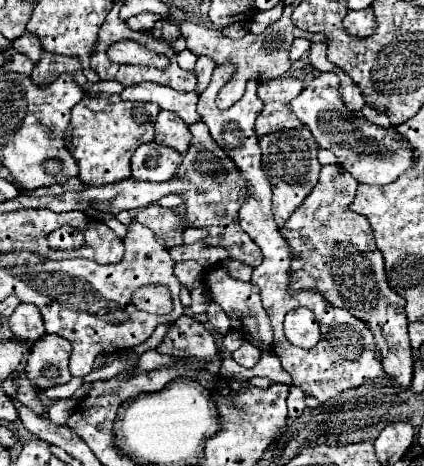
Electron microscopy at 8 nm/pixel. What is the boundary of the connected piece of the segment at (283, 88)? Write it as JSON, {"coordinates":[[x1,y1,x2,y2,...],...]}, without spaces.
{"coordinates":[[280,77,258,83,258,97,264,103,254,129,258,137,272,131,300,127,300,119,290,111,290,101,300,95,302,89,302,81,294,77]]}

